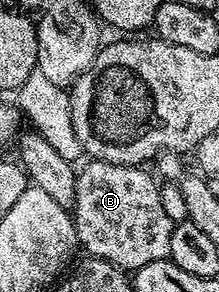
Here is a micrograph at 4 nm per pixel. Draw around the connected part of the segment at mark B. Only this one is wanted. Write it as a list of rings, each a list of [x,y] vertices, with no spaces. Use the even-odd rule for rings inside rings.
[[[94,159],[88,163],[85,169],[77,172],[75,202],[71,209],[78,245],[86,248],[89,256],[98,256],[100,260],[111,262],[129,274],[147,266],[147,262],[169,259],[174,223],[163,210],[160,187],[154,173],[144,172],[146,169],[136,164],[116,164]]]

